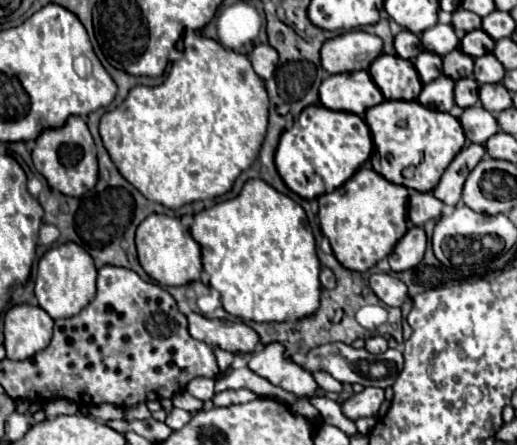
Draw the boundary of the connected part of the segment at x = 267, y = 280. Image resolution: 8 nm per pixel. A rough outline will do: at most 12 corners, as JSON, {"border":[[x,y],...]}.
{"border":[[248,179],[196,213],[210,287],[244,321],[318,309],[296,201]]}

